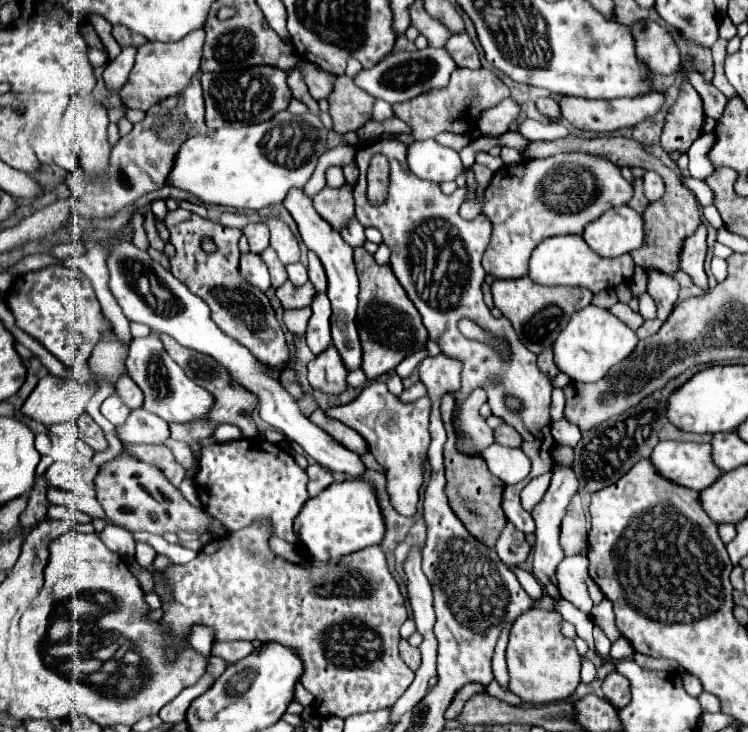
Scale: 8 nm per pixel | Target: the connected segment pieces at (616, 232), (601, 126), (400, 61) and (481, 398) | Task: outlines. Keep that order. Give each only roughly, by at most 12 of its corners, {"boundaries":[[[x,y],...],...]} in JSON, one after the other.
{"boundaries":[[[631,206],[607,210],[585,228],[593,252],[633,252],[645,238],[643,216]],[[663,94],[617,100],[563,96],[581,130],[617,130],[657,114]],[[443,48],[387,54],[355,84],[389,104],[445,88]],[[475,388],[457,412],[463,444],[457,452],[481,454],[495,442],[479,414],[487,394]]]}

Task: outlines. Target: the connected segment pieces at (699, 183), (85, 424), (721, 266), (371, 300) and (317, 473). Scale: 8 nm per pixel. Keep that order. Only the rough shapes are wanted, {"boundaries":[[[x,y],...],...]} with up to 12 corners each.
{"boundaries":[[[681,176],[681,184],[701,206],[713,204],[713,192],[703,180]],[[83,412],[77,420],[79,436],[95,452],[107,448],[99,424]],[[713,258],[711,272],[717,282],[727,278],[727,262]],[[355,248],[369,380],[421,350],[427,330],[395,278]],[[319,464],[307,468],[307,490],[317,496],[329,484],[333,474]]]}

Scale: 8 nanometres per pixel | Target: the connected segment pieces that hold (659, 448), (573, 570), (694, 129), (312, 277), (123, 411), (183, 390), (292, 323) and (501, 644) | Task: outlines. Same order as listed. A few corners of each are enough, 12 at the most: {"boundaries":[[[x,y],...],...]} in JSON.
{"boundaries":[[[659,442],[651,462],[697,492],[723,474],[711,444]],[[566,556],[557,566],[560,595],[581,612],[593,602],[585,584],[589,561]],[[683,80],[661,148],[687,152],[703,134],[703,102]],[[309,252],[309,282],[317,294],[327,290],[321,260]],[[117,394],[101,404],[103,414],[113,426],[125,424],[131,410]],[[157,334],[131,342],[127,372],[165,422],[205,420],[193,384]],[[311,306],[285,310],[283,320],[293,334],[307,328]],[[511,622],[496,644],[492,669],[498,683],[508,688],[505,660]]]}

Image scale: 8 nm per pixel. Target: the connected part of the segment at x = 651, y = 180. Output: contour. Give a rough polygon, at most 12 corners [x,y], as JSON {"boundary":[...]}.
{"boundary":[[645,172],[643,194],[649,202],[661,198],[665,184],[657,172]]}

